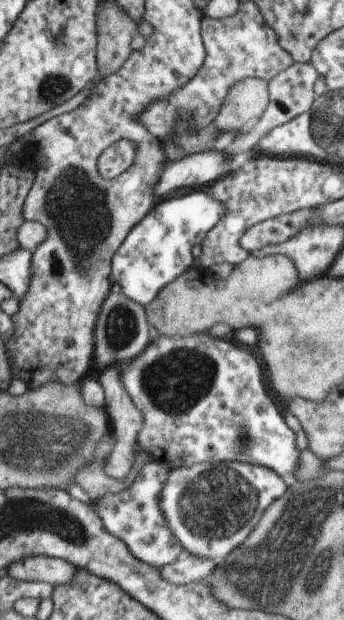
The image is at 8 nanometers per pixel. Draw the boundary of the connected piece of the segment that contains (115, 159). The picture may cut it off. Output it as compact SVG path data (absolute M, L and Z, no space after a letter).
M123 139L112 144L100 156L101 174L106 179L114 179L127 172L133 166L138 151L134 140Z

